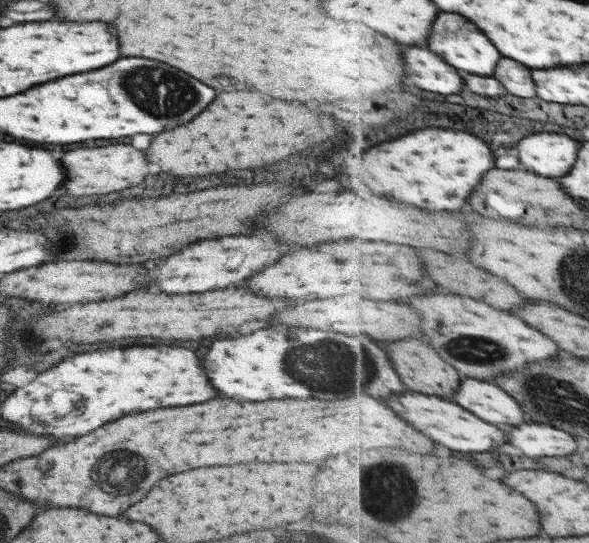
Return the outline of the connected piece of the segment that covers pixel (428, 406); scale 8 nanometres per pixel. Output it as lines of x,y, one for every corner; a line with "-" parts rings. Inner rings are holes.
402,393
402,395
392,395
388,399
388,407
394,409
402,419
406,419
408,423
414,423
414,427
422,433
426,433
428,437
432,437
438,443
444,443
446,447
454,449
454,451
464,451
464,453
472,453
472,451
490,451
498,445
506,443
506,433
496,427
490,425
486,421
482,421
480,417
476,417
474,413
466,411
464,407
444,401
440,397
434,395
424,395
424,393

